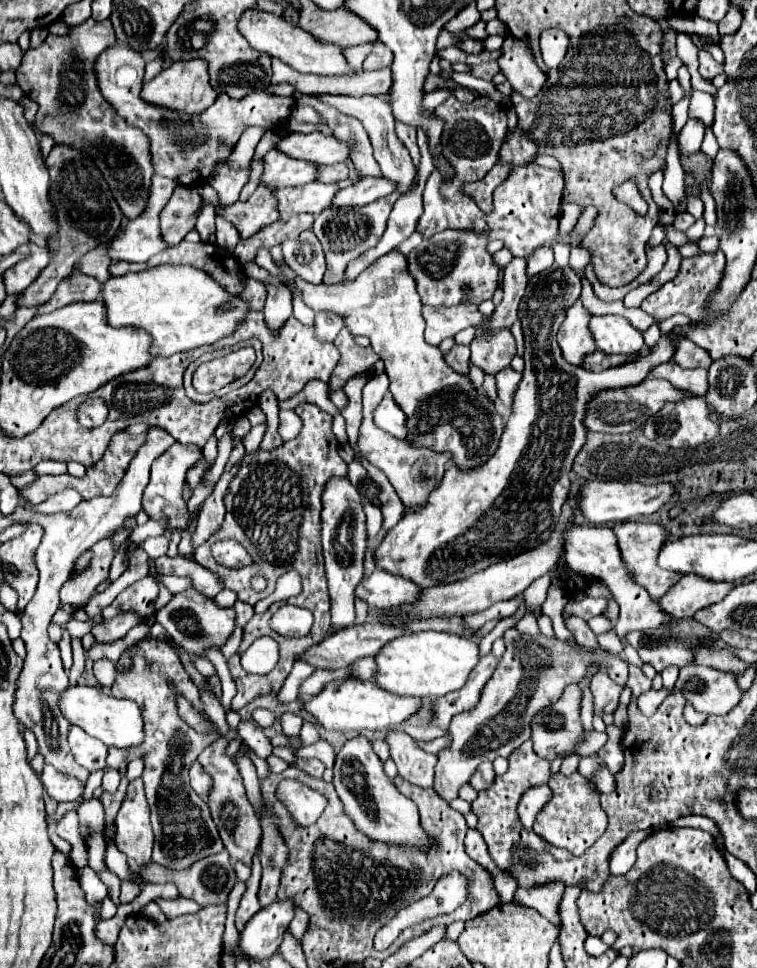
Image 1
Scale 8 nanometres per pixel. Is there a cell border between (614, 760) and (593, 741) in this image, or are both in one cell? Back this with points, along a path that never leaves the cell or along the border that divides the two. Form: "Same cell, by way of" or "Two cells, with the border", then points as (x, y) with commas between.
Two cells, with the border (595, 757), (598, 750), (607, 742), (607, 734), (605, 732)

